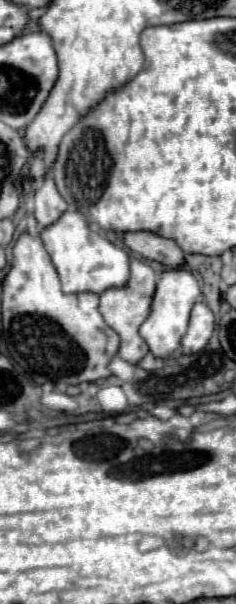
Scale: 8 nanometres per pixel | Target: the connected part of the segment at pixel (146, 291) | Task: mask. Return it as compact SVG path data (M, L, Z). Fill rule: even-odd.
M134 259L130 263L128 283L124 287L112 287L112 289L106 289L104 293L100 293L100 313L102 313L104 321L120 335L118 355L130 363L138 363L148 353L148 345L138 335L138 327L142 325L142 321L150 313L150 301L154 295L156 281L158 281L158 275L154 273L154 269L146 261Z

